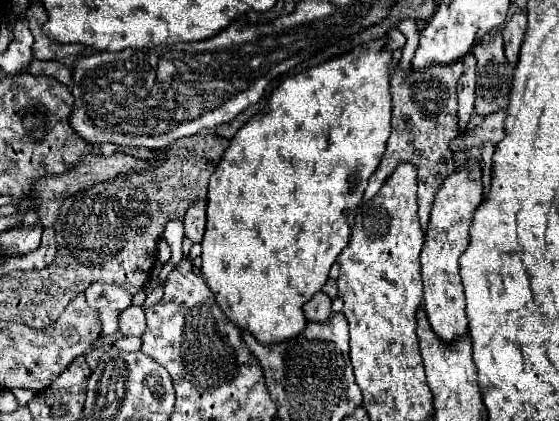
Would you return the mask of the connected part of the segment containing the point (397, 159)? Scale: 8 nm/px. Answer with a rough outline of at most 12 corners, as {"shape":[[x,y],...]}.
{"shape":[[462,61],[396,67],[392,131],[368,181],[372,199],[398,163],[418,167],[420,225],[454,173]]}

